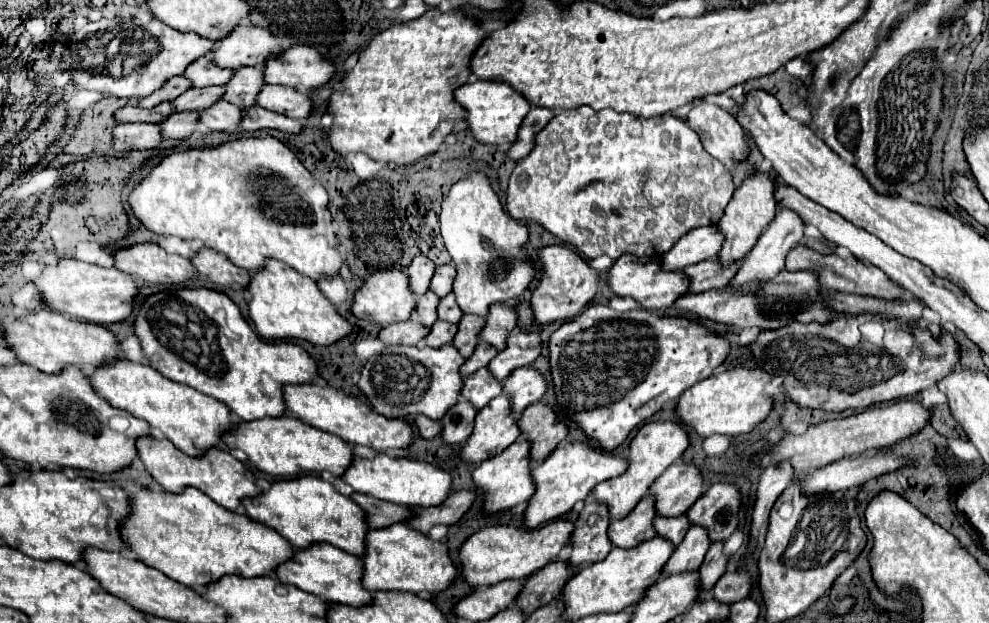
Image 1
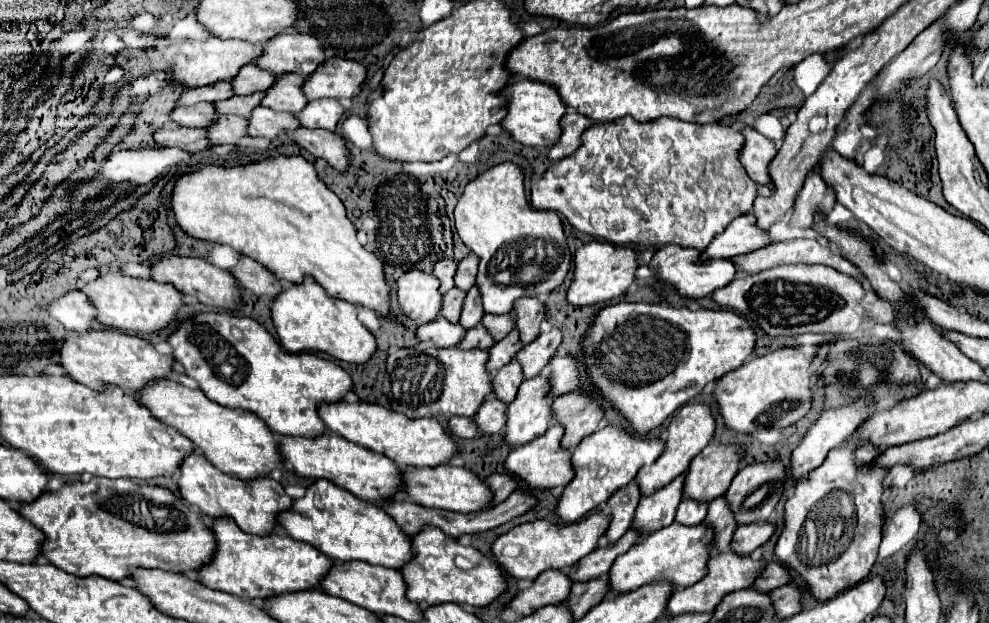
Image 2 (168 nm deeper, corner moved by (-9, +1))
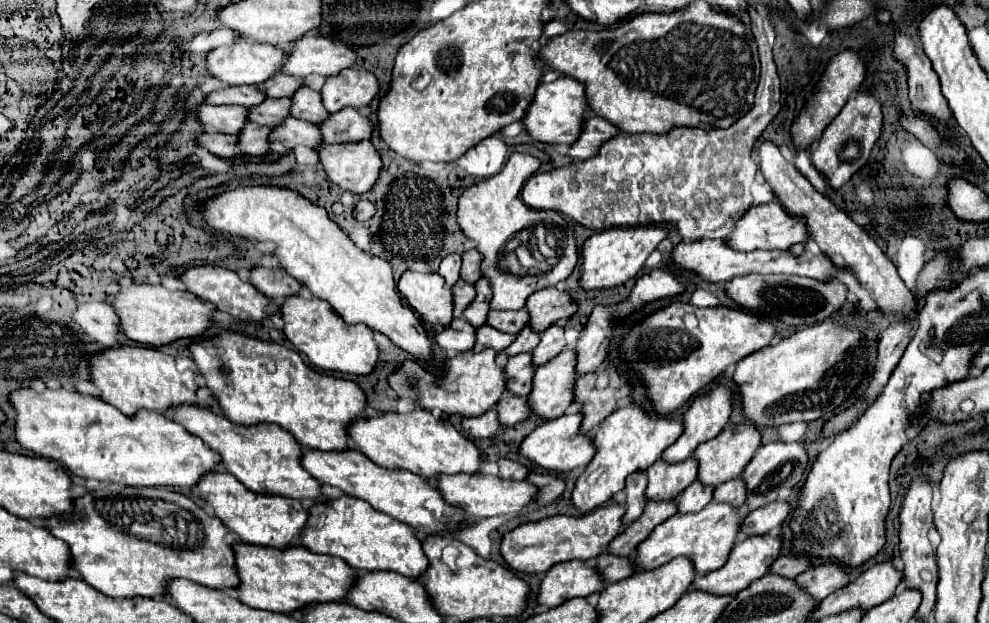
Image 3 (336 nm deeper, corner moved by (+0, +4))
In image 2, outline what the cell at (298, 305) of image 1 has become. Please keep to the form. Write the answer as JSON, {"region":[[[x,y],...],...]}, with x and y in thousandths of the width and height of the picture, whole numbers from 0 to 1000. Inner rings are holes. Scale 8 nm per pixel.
{"region":[[[317,449],[299,456],[275,485],[275,514],[283,539],[283,552],[291,565],[326,565],[352,584],[370,584],[380,565],[380,546],[362,514],[362,501],[348,482],[336,482]]]}

